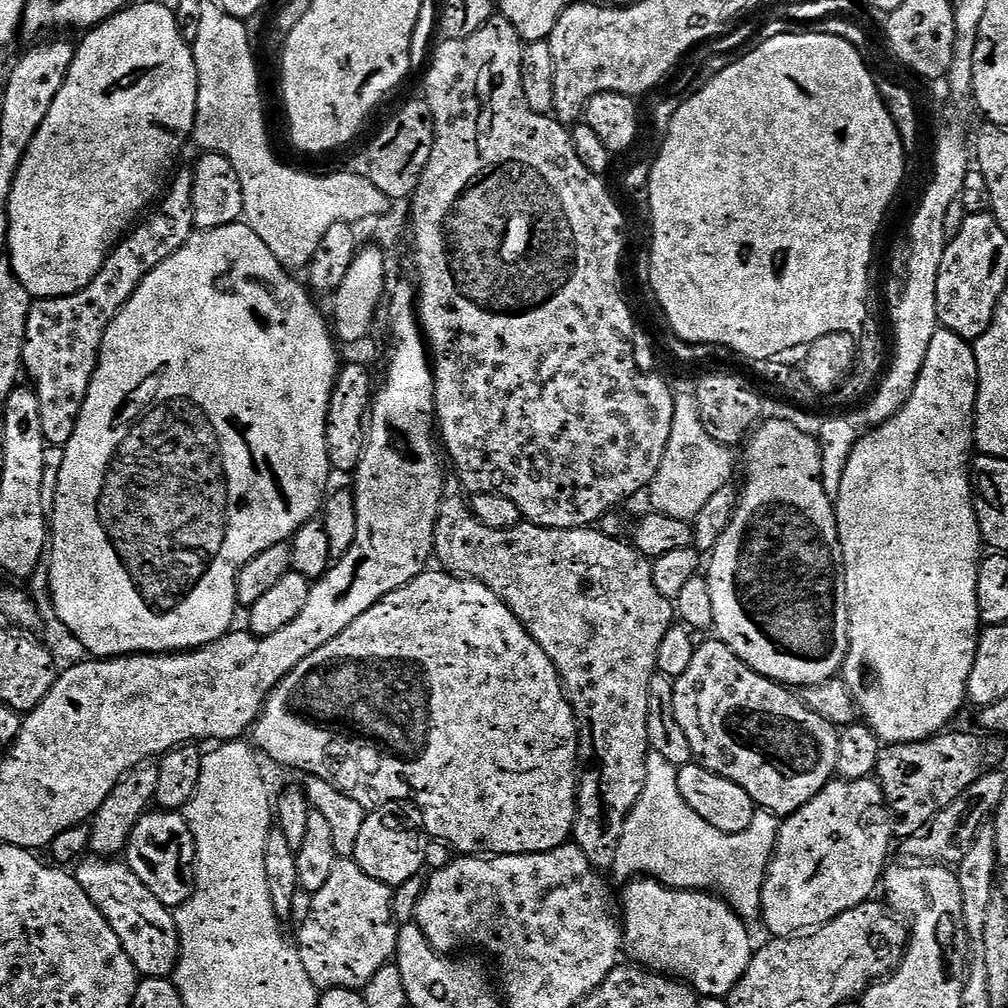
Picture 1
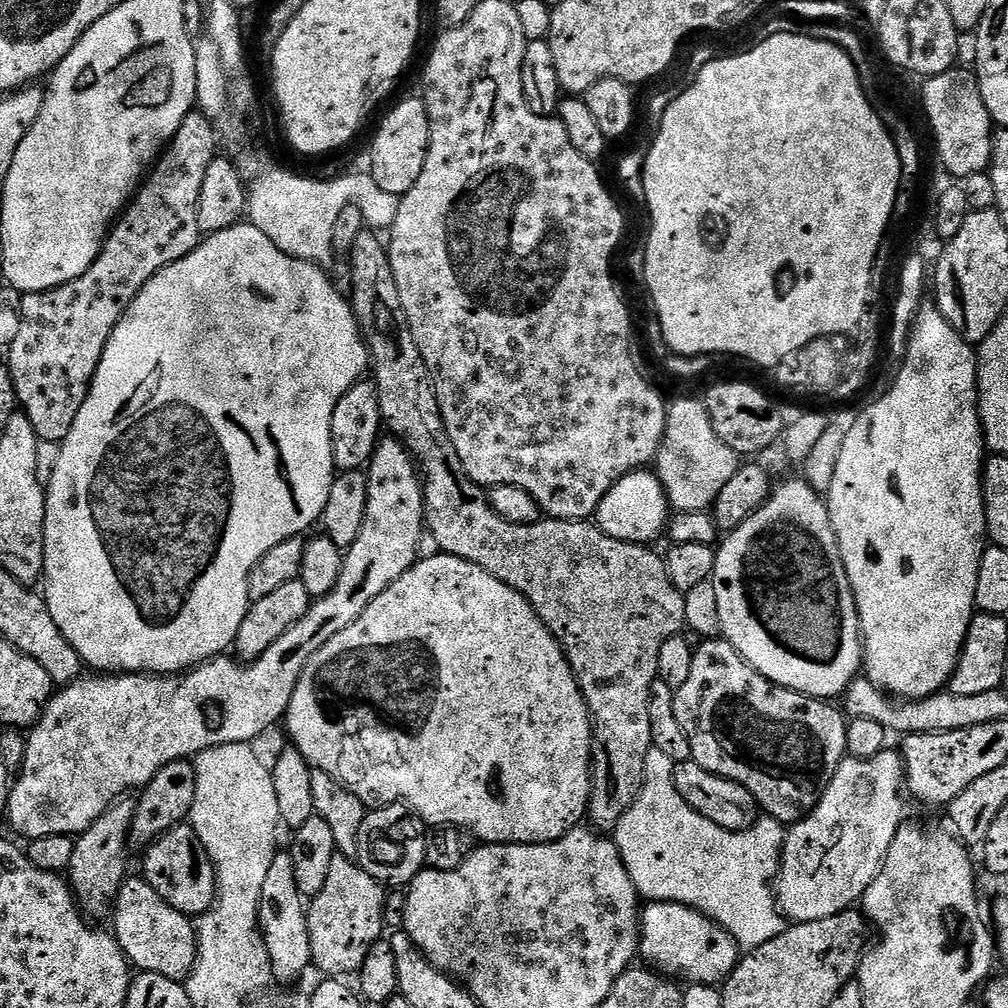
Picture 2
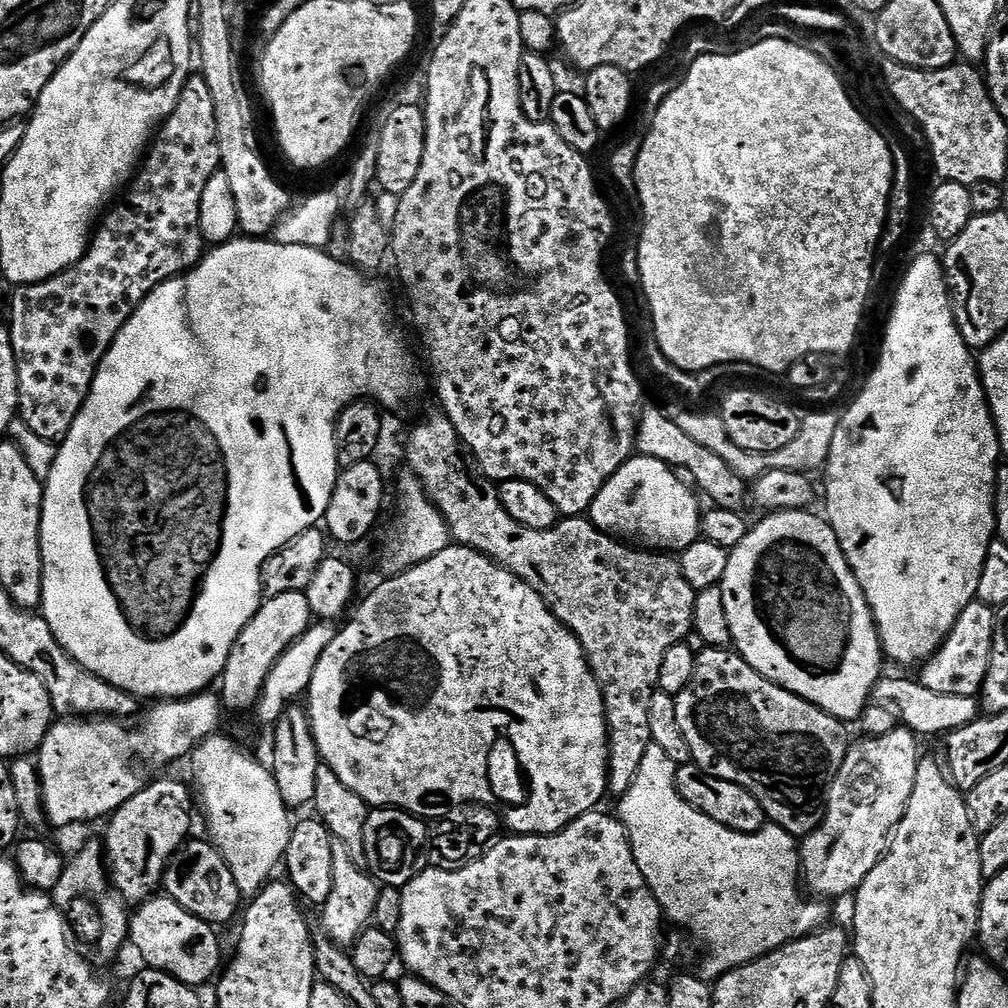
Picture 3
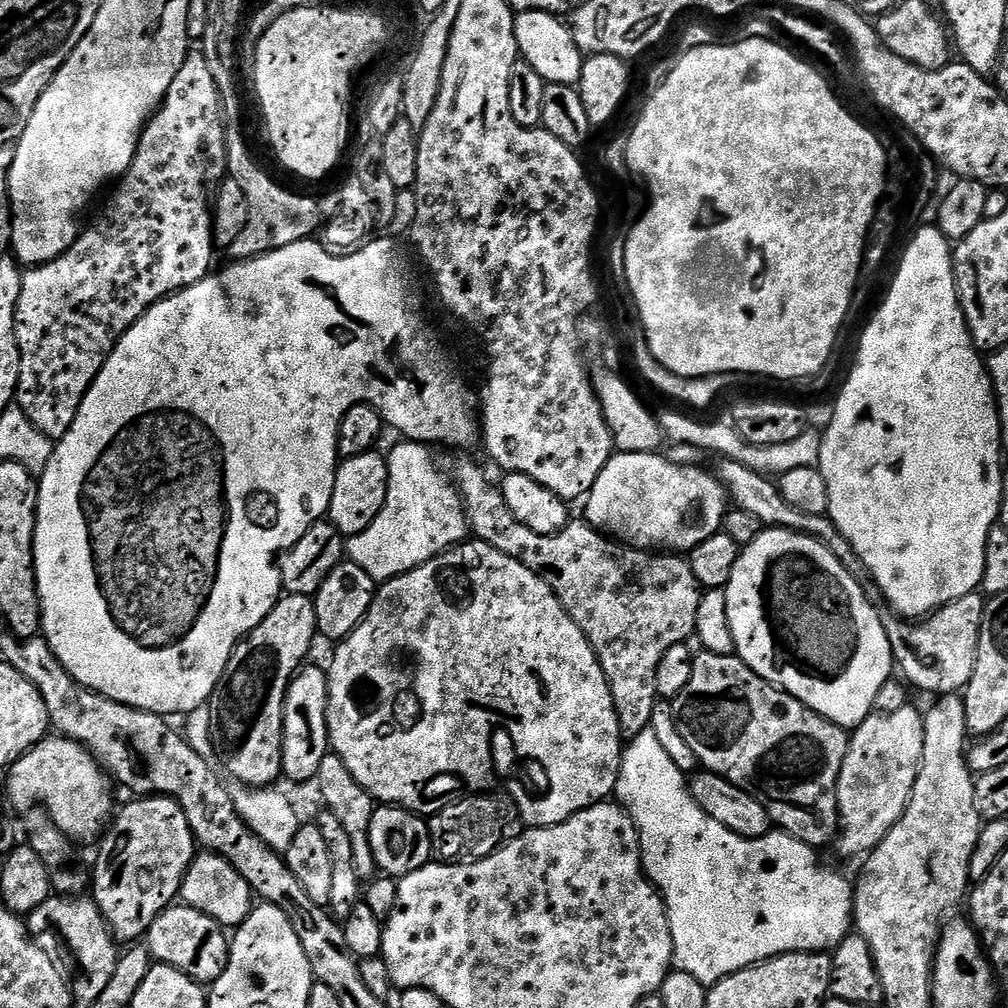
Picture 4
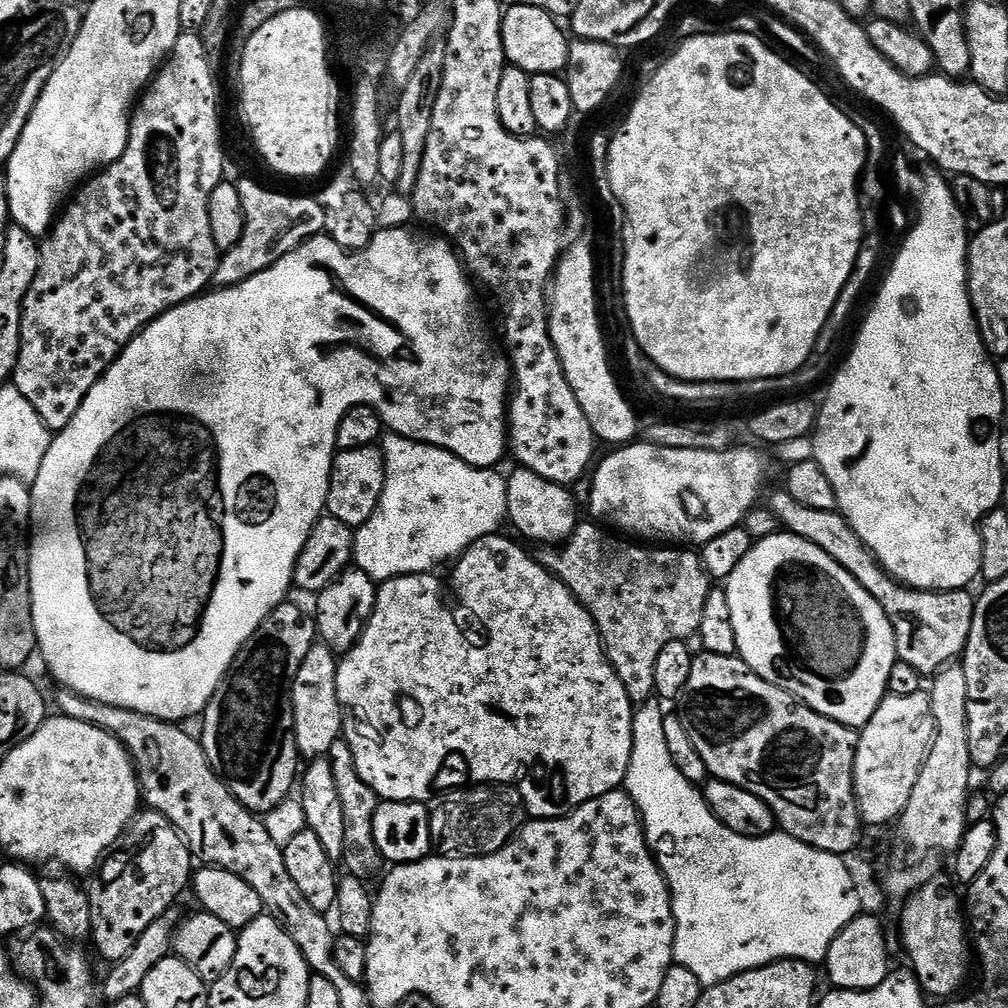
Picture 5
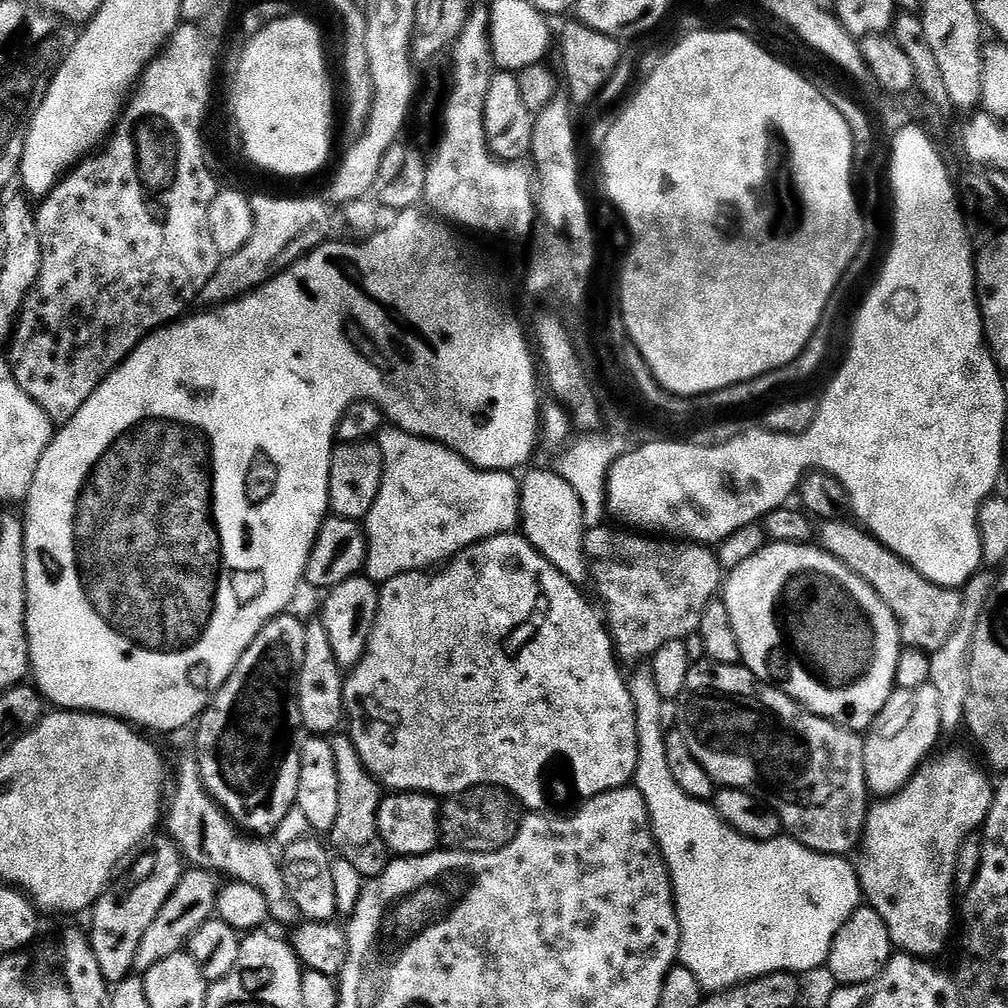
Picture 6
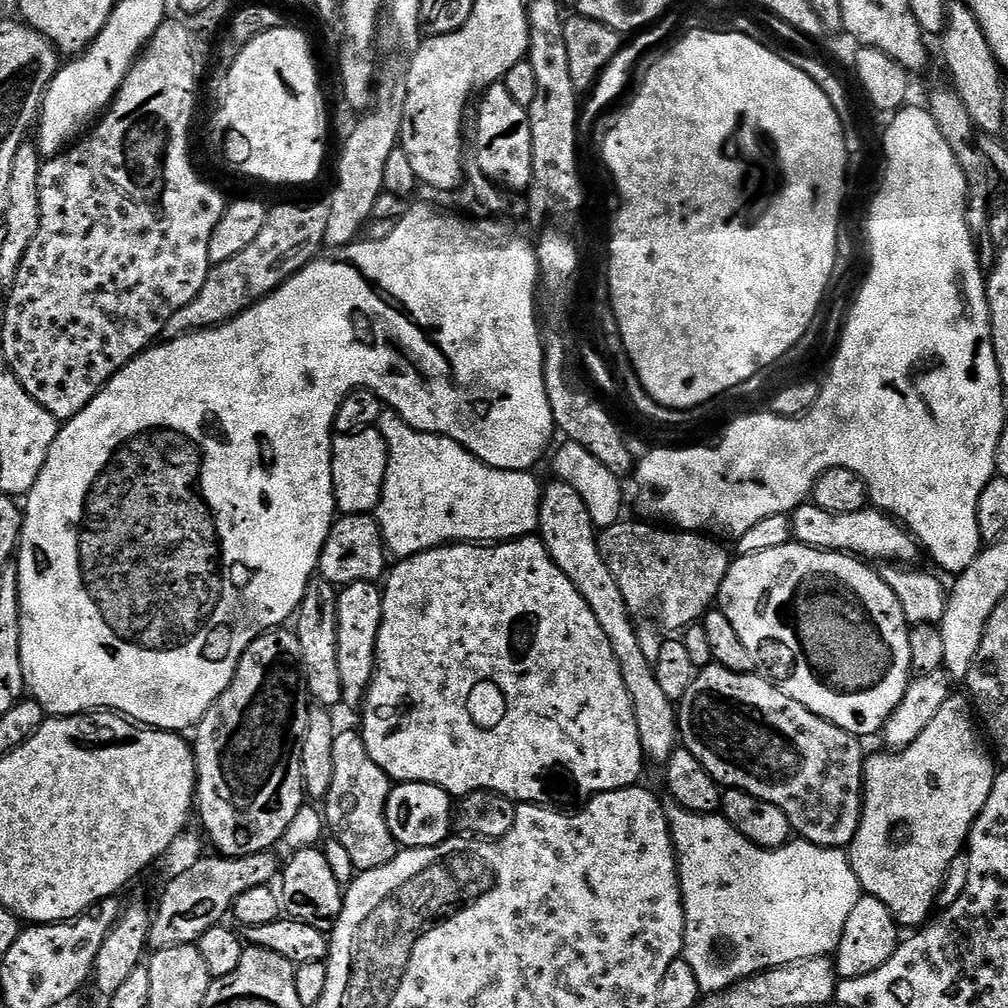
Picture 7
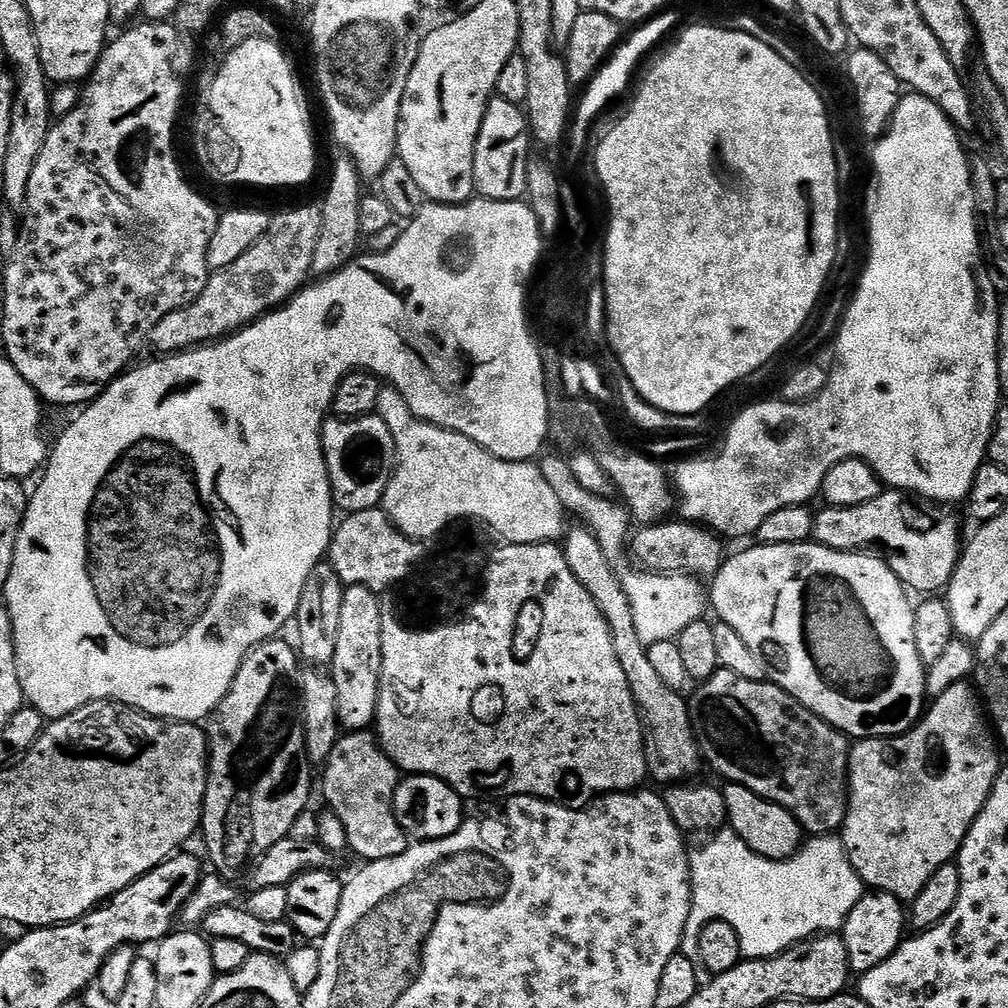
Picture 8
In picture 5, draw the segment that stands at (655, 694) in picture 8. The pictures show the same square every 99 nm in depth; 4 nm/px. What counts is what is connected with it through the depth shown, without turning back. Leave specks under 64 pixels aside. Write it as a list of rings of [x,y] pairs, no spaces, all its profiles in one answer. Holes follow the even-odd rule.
[[[517,467],[508,482],[508,520],[522,535],[523,539],[537,540],[540,546],[560,546],[572,537],[576,529],[576,500],[569,489],[562,484],[555,484],[530,470]]]

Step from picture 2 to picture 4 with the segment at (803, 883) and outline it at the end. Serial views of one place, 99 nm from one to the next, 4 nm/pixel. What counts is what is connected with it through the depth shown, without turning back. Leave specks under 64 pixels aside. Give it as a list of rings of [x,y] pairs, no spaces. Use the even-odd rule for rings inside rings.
[[[915,706],[894,710],[894,714],[876,712],[854,729],[836,787],[840,807],[838,845],[842,855],[863,857],[890,834],[912,797],[923,749],[924,712]]]

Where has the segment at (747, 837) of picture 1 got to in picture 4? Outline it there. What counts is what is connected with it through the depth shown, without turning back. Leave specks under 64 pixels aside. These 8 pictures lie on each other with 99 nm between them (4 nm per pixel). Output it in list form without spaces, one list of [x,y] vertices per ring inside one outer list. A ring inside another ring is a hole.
[[[648,727],[642,734],[631,737],[627,741],[624,755],[620,757],[620,773],[614,793],[629,818],[634,822],[636,832],[640,836],[640,857],[644,863],[644,872],[649,880],[656,885],[659,893],[664,898],[664,904],[668,908],[668,921],[670,922],[670,934],[672,935],[672,963],[675,971],[691,974],[698,978],[706,986],[716,984],[722,978],[734,974],[738,970],[746,970],[750,966],[760,964],[764,960],[773,960],[775,956],[784,956],[788,952],[828,952],[834,950],[842,941],[850,935],[850,929],[854,924],[854,888],[847,884],[832,868],[827,868],[819,860],[817,849],[804,844],[798,838],[779,830],[769,831],[767,836],[760,836],[756,840],[748,840],[744,836],[734,834],[726,826],[714,822],[698,802],[694,802],[692,789],[686,774],[674,766],[670,754],[658,743],[652,727]]]

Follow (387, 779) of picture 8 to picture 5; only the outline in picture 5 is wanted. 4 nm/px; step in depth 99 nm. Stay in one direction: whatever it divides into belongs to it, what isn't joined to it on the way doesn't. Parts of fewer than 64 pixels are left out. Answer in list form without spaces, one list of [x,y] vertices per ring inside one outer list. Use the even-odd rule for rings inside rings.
[[[343,738],[336,740],[326,758],[334,770],[334,782],[338,785],[338,798],[342,798],[342,811],[346,817],[343,871],[359,880],[372,882],[372,879],[376,875],[379,877],[386,868],[385,858],[378,850],[378,842],[374,842],[374,814],[382,801],[375,790],[366,786],[366,782],[362,782],[362,774],[358,774],[358,766],[354,766],[354,754],[347,740]]]

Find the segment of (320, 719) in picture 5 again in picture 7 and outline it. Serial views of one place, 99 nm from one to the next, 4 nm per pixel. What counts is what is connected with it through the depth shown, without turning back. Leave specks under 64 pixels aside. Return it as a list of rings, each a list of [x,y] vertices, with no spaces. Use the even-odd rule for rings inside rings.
[[[313,578],[294,617],[298,646],[302,646],[302,670],[308,695],[329,710],[343,701],[342,674],[338,674],[338,588],[329,580]]]

